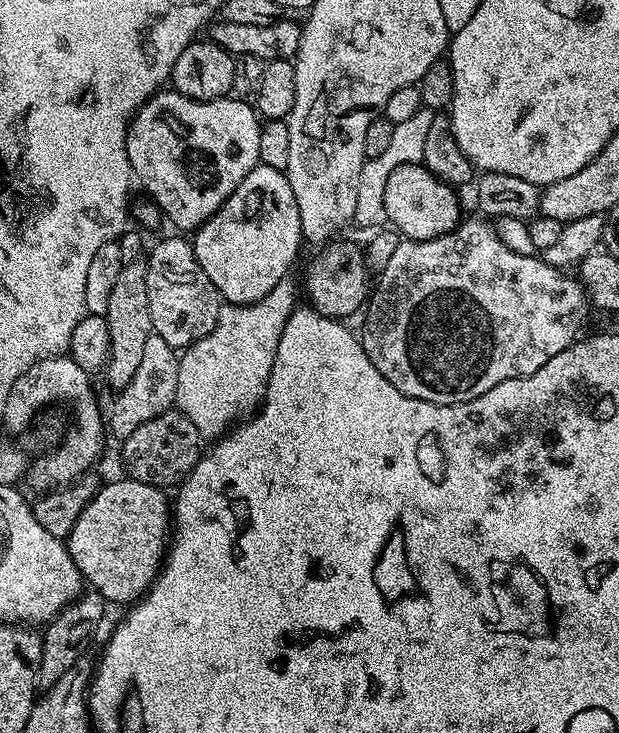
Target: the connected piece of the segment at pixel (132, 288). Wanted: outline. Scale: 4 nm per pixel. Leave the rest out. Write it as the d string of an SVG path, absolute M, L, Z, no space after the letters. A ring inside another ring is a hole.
M141 258L124 266L122 274L114 281L114 291L110 293L110 306L108 307L108 329L112 339L112 352L108 355L106 373L113 389L126 387L130 378L138 371L142 363L142 353L146 347L146 338L153 336L150 322L150 294L146 290L148 277L147 259Z

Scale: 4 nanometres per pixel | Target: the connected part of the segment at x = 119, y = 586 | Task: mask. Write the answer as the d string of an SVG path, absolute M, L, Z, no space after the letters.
M131 478L123 479L101 483L94 498L90 498L90 506L86 506L78 522L74 522L74 530L67 536L66 543L87 587L100 593L109 605L128 606L143 597L162 571L170 544L170 500L164 497L167 496L165 489Z

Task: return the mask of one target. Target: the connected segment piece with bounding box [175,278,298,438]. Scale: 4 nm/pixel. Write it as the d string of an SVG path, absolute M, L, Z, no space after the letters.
M286 278L257 304L225 303L214 330L210 330L206 338L183 349L178 366L175 407L198 426L201 437L225 435L263 401L282 330L298 304L296 288L298 292L297 281L295 284L292 278Z

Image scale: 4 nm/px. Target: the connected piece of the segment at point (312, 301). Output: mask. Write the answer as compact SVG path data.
M333 239L323 245L320 252L308 264L308 273L302 280L302 288L308 291L307 303L313 308L317 308L322 316L333 318L348 318L356 311L359 313L365 307L370 296L370 280L368 284L368 274L370 267L368 257L363 247L356 245L352 240Z

